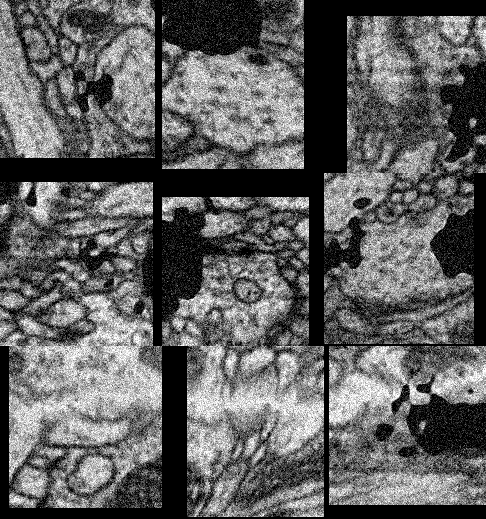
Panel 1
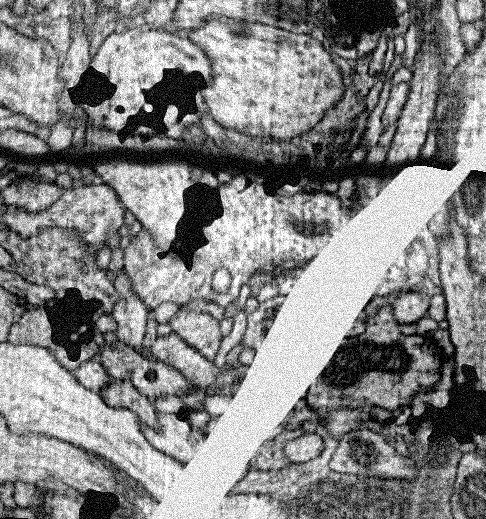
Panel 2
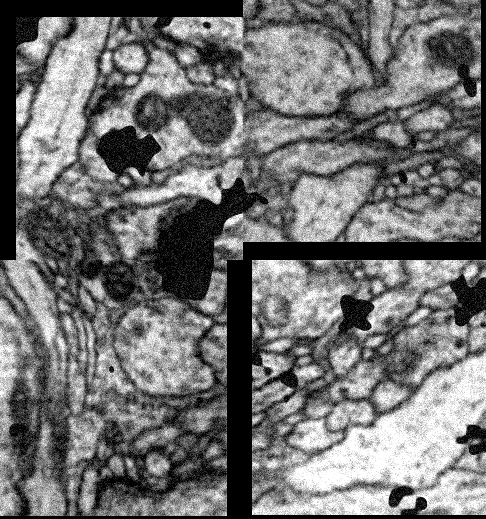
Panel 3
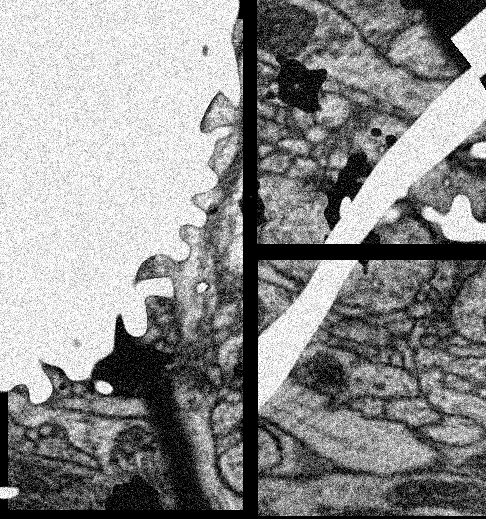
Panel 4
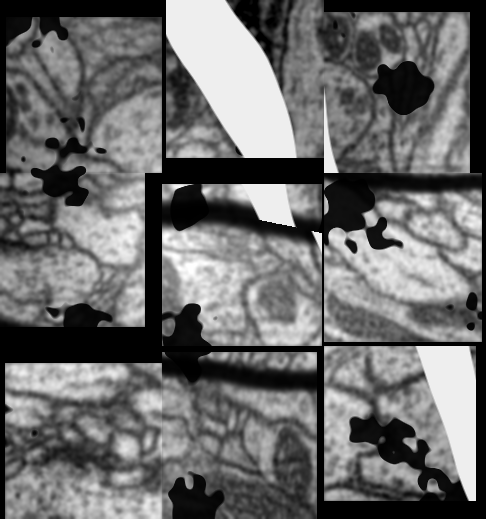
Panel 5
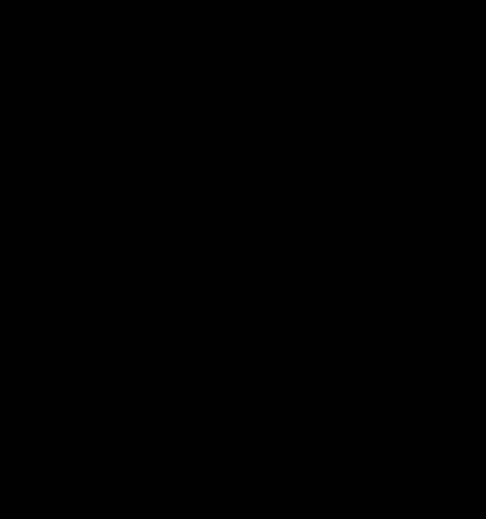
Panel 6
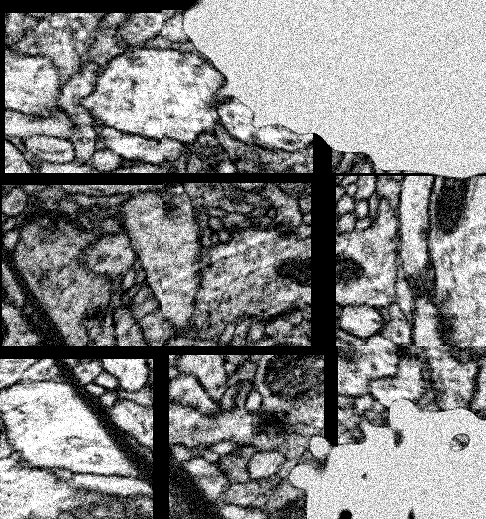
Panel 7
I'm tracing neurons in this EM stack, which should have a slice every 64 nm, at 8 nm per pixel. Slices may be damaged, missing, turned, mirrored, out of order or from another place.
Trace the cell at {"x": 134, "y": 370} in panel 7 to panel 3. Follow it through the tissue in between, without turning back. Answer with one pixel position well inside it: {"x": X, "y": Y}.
{"x": 344, "y": 357}

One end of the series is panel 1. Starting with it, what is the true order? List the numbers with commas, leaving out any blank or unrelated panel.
1, 4, 5, 3, 2, 7

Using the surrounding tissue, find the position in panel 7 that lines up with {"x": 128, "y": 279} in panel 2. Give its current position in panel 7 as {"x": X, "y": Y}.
{"x": 133, "y": 331}

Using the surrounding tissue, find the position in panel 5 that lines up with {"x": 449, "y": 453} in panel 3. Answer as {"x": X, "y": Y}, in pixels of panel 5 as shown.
{"x": 339, "y": 245}

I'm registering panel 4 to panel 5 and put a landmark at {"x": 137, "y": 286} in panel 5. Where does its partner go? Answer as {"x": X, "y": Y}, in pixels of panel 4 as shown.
{"x": 471, "y": 294}

